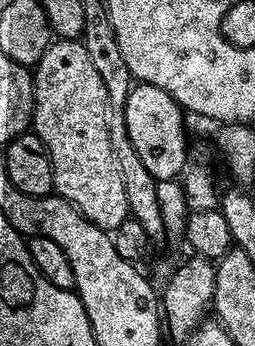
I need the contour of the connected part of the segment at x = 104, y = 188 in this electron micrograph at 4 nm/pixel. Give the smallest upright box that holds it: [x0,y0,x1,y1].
[32,39,130,233]

